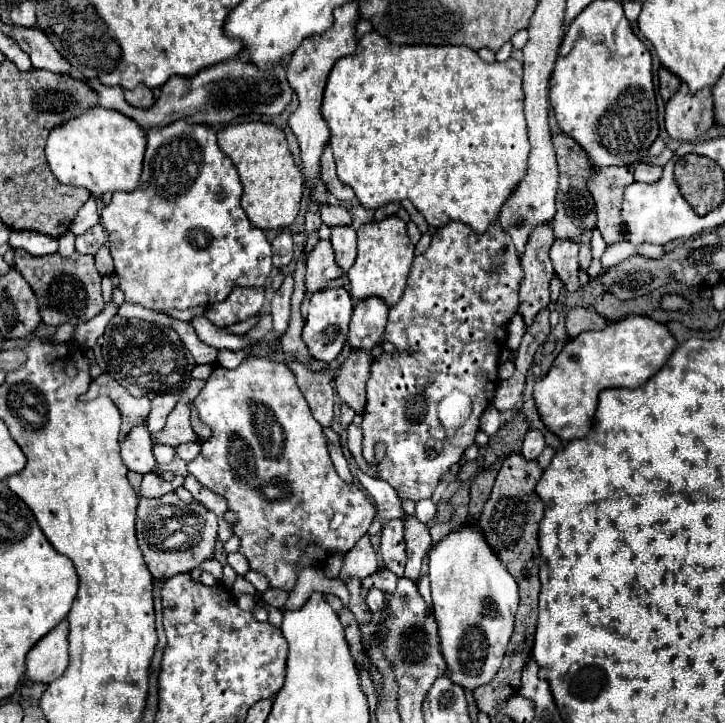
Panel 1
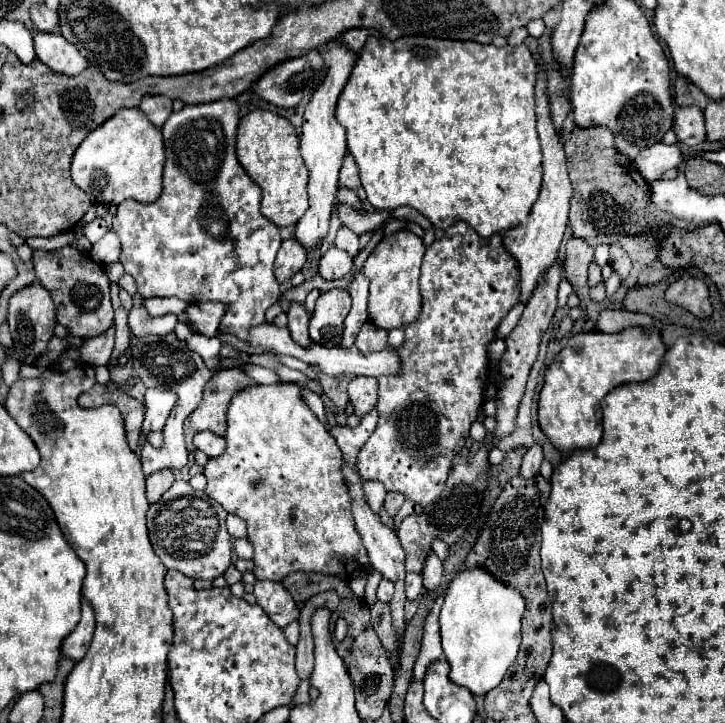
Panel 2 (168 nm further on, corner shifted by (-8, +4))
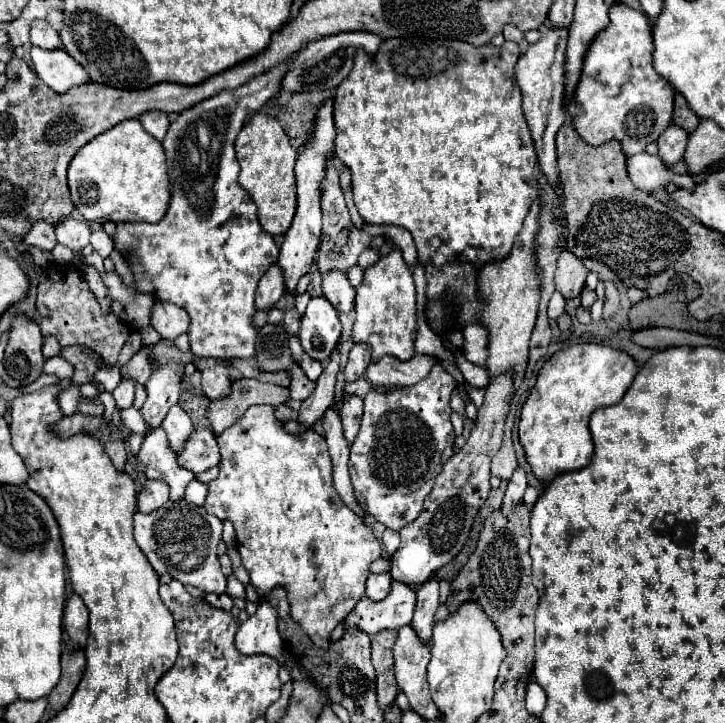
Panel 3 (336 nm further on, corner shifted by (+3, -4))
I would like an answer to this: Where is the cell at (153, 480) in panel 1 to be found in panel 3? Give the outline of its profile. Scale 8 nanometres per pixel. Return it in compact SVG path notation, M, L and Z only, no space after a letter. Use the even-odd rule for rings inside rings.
M146 479L138 493L138 511L150 513L168 501L168 485L158 479Z

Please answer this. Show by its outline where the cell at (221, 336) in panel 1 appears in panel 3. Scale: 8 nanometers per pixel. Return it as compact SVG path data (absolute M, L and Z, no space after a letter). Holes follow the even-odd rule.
M414 355L408 361L380 359L370 363L364 375L376 387L406 387L424 379L432 365L432 355Z

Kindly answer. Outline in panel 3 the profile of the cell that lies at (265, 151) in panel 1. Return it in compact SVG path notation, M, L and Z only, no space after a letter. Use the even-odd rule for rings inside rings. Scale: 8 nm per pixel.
M256 113L236 137L236 159L240 163L238 183L250 193L258 207L258 221L270 235L284 235L296 215L296 181L294 161L296 149L290 145L288 135L274 117Z

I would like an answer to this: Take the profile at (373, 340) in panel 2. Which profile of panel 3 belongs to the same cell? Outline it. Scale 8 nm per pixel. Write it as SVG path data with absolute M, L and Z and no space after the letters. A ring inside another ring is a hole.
M354 343L348 355L348 363L344 367L344 377L348 381L356 381L358 377L364 375L366 367L372 361L372 351L368 351L368 347L364 347L364 343Z

